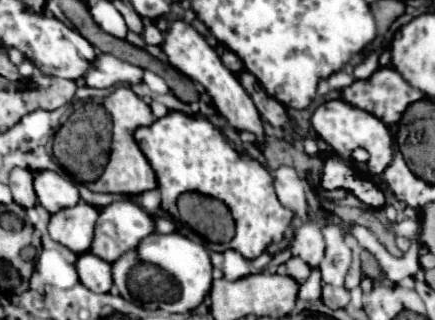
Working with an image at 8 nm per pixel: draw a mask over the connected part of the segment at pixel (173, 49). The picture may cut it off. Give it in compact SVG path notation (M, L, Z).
M177 20L177 22L171 22L171 28L169 32L165 34L165 42L163 42L163 52L167 54L169 62L181 70L185 76L189 76L191 80L199 82L207 94L213 98L217 110L221 112L221 116L235 128L235 130L245 130L245 132L251 132L255 134L257 142L263 144L265 142L265 130L263 130L263 122L261 122L261 116L253 104L253 100L249 98L249 94L243 90L239 78L235 74L231 74L223 62L219 60L217 52L205 42L205 38L189 24Z

